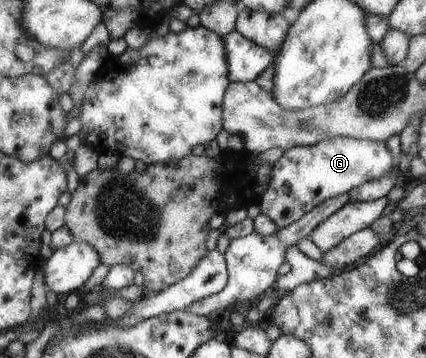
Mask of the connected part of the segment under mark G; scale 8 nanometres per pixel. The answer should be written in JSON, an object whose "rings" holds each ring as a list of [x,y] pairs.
{"rings":[[[335,136],[313,145],[290,147],[272,165],[265,193],[256,203],[279,229],[332,197],[349,193],[364,182],[385,177],[395,170],[395,158],[385,141]]]}

